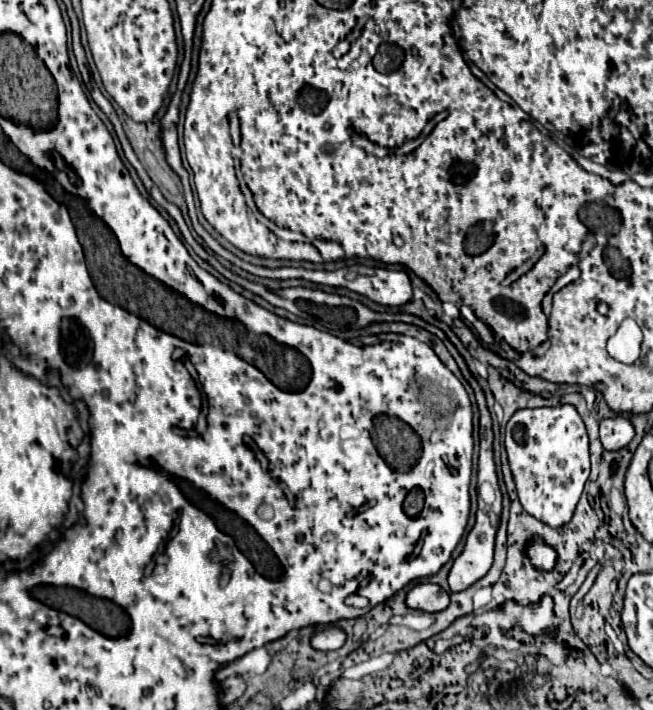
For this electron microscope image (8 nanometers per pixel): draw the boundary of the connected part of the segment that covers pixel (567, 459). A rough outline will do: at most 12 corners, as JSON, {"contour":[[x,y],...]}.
{"contour":[[573,405],[519,409],[505,451],[523,509],[571,521],[590,475]]}

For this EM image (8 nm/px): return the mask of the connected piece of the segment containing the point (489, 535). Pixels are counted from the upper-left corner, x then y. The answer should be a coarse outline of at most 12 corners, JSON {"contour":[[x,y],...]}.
{"contour":[[479,465],[479,485],[495,501],[479,499],[477,521],[449,573],[453,593],[487,575],[501,521],[495,465]]}

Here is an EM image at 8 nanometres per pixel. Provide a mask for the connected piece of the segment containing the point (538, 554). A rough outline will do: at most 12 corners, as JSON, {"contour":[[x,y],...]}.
{"contour":[[533,541],[527,547],[537,569],[555,567],[557,553],[553,547]]}

